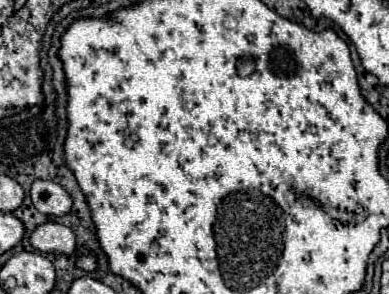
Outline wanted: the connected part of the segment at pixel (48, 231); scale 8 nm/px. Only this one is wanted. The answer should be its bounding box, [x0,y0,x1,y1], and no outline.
[29,222,75,254]

